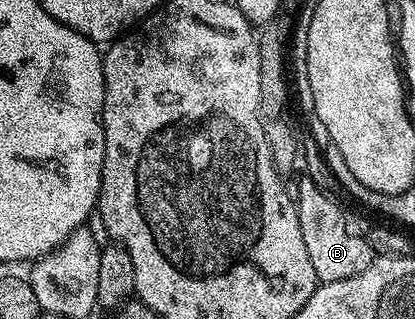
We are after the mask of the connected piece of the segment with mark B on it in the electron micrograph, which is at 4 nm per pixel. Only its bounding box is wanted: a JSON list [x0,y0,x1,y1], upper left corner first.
[296,176,376,283]

